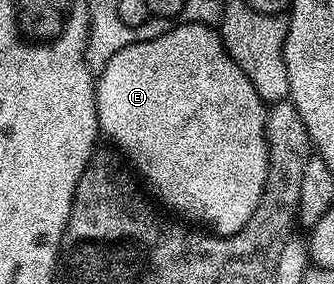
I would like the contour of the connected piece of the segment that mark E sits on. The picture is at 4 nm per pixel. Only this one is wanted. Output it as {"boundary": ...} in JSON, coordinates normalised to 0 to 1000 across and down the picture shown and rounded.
{"boundary":[[[545,70],[512,88],[491,123],[470,127],[461,141],[383,155],[377,169],[347,183],[335,197],[335,211],[323,211],[311,254],[290,264],[287,327],[293,338],[296,461],[314,482],[320,472],[356,514],[350,525],[371,546],[374,567],[398,588],[410,623],[428,644],[437,637],[449,651],[452,673],[446,669],[446,680],[452,687],[473,683],[476,704],[488,711],[482,722],[500,743],[524,739],[527,750],[548,754],[548,761],[533,757],[548,771],[572,768],[572,775],[557,775],[590,789],[596,799],[626,803],[656,831],[719,817],[719,803],[731,803],[731,789],[743,789],[743,775],[754,775],[754,746],[766,746],[766,718],[778,718],[784,701],[796,609],[808,588],[808,539],[796,504],[799,377],[790,370],[784,342],[766,324],[766,310],[754,310],[754,282],[743,282],[743,268],[731,268],[731,254],[719,254],[707,211],[695,211],[695,197],[683,197],[683,183],[665,151],[662,116],[638,88]]]}

